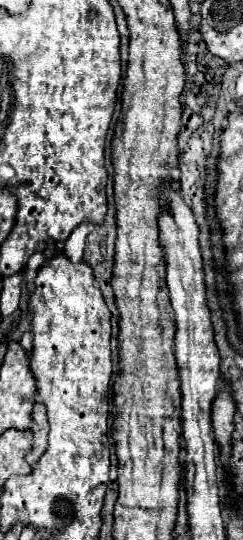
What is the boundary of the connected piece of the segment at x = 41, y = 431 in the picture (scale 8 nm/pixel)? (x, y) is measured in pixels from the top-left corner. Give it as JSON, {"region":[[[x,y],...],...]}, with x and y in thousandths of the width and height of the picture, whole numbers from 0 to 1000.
{"region":[[[173,744],[140,748],[123,793],[140,800],[140,822],[132,822],[132,833],[107,844],[107,856],[123,863],[140,863],[156,856],[156,848],[189,837],[189,826],[198,826],[198,774],[189,774],[189,756],[181,756]]]}

